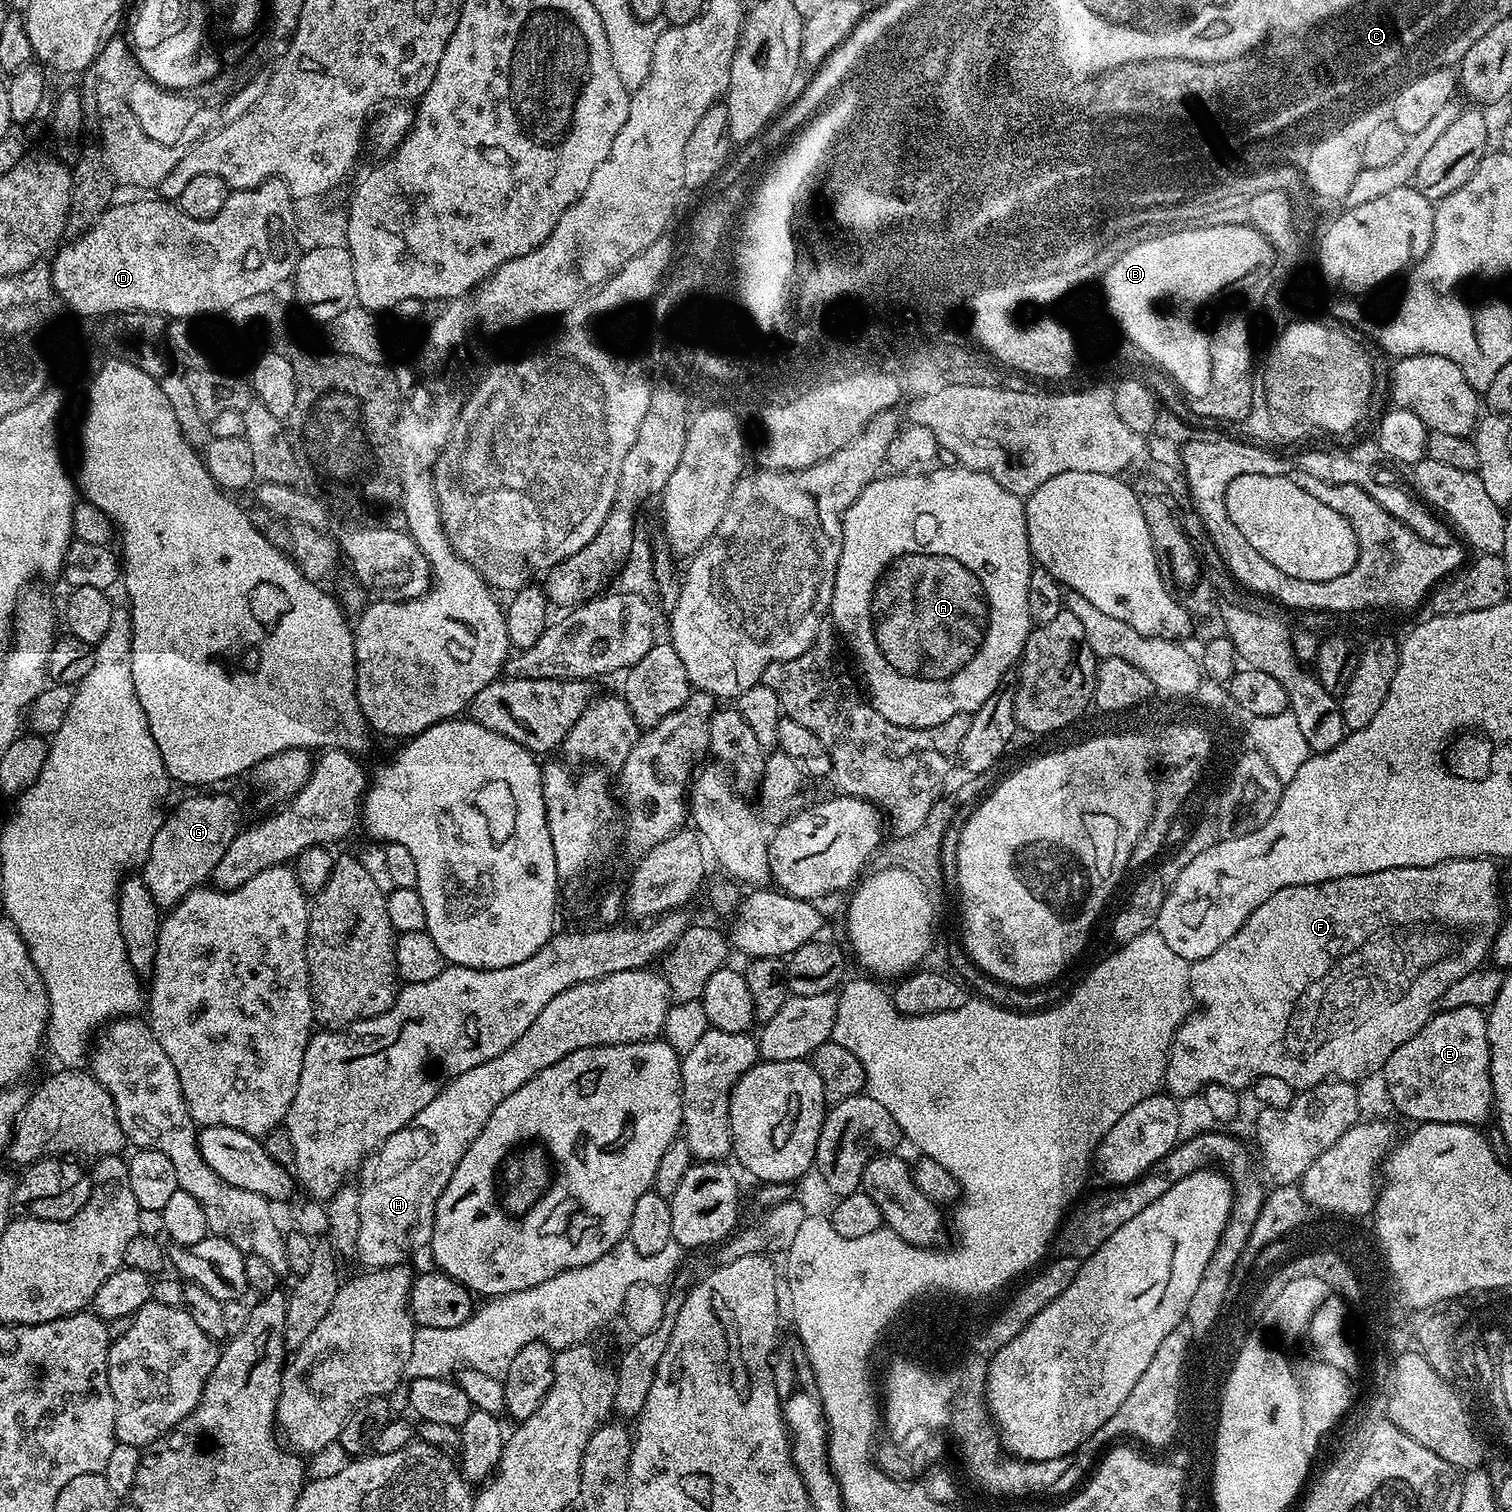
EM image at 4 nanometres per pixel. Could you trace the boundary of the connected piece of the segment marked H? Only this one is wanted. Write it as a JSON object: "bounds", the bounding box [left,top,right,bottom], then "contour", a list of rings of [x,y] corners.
{"bounds":[356,968,669,1270],"contour":[[[631,968],[603,976],[600,980],[591,980],[568,988],[558,994],[558,998],[546,1002],[546,1010],[542,1010],[542,1014],[530,1022],[530,1030],[526,1030],[526,1034],[522,1034],[514,1046],[498,1054],[498,1058],[490,1058],[490,1062],[482,1062],[482,1066],[474,1066],[474,1070],[466,1070],[466,1074],[453,1076],[447,1081],[438,1095],[422,1106],[422,1110],[418,1110],[411,1124],[390,1134],[390,1138],[386,1138],[386,1142],[382,1142],[371,1156],[367,1156],[358,1169],[360,1197],[356,1256],[365,1264],[363,1267],[368,1270],[393,1268],[395,1264],[405,1263],[411,1252],[419,1248],[427,1249],[431,1245],[436,1203],[442,1190],[446,1190],[446,1182],[450,1182],[458,1162],[462,1162],[462,1154],[466,1154],[474,1138],[478,1138],[490,1114],[494,1114],[497,1106],[510,1094],[514,1094],[514,1090],[546,1070],[546,1066],[554,1066],[554,1062],[566,1058],[566,1054],[579,1048],[593,1048],[599,1044],[628,1044],[632,1040],[659,1037],[669,1007],[668,983],[659,971]]]}

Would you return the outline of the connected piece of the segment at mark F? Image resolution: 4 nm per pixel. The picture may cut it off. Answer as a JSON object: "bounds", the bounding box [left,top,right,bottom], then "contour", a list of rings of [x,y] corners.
{"bounds":[1163,858,1502,1098],"contour":[[[1492,858],[1475,860],[1443,860],[1429,868],[1391,868],[1378,870],[1361,876],[1334,878],[1321,884],[1303,884],[1279,888],[1262,906],[1258,906],[1246,918],[1246,922],[1230,938],[1230,942],[1222,942],[1214,950],[1214,954],[1203,954],[1200,960],[1192,960],[1188,970],[1188,990],[1191,999],[1200,1003],[1197,1012],[1189,1011],[1181,1020],[1172,1046],[1168,1049],[1168,1064],[1164,1067],[1163,1087],[1171,1095],[1181,1098],[1203,1093],[1206,1086],[1221,1084],[1237,1090],[1249,1087],[1259,1076],[1270,1078],[1286,1078],[1294,1090],[1312,1088],[1315,1084],[1323,1084],[1333,1078],[1349,1082],[1359,1082],[1371,1072],[1383,1069],[1385,1062],[1402,1046],[1402,1042],[1410,1042],[1422,1026],[1434,1014],[1442,994],[1462,974],[1470,974],[1481,967],[1489,959],[1492,942],[1502,923],[1502,907],[1500,908],[1500,872],[1496,869],[1497,861]]]}

